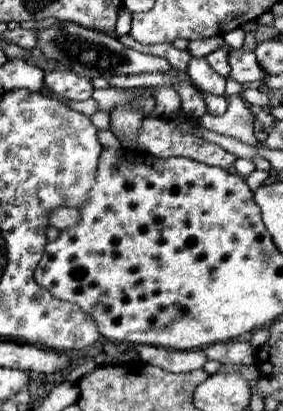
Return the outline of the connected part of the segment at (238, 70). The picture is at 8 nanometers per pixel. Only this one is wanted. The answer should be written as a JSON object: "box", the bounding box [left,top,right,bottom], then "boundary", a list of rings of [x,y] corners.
{"box":[229,49,267,84],"boundary":[[[233,49],[229,53],[229,65],[231,65],[229,77],[240,84],[247,81],[263,81],[267,75],[265,71],[261,71],[253,51]]]}

